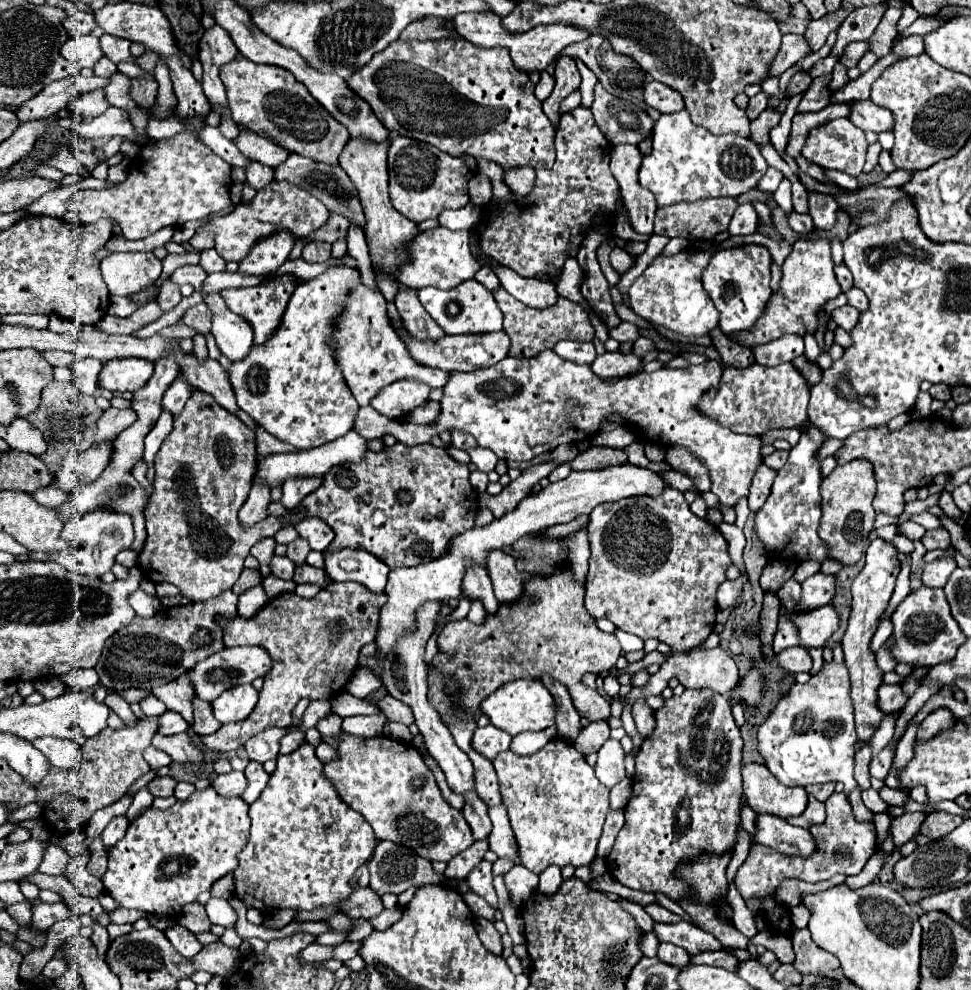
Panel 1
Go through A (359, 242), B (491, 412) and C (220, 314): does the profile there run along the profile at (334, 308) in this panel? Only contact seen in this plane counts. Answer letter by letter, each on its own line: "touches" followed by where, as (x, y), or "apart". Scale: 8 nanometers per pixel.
A: touches (359, 273)
B: touches (355, 417)
C: touches (244, 356)

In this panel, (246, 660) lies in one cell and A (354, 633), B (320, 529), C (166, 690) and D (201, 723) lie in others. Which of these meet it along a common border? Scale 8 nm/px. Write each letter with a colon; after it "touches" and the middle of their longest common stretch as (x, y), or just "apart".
A: touches (259, 646)
B: apart
C: touches (191, 684)
D: touches (203, 699)

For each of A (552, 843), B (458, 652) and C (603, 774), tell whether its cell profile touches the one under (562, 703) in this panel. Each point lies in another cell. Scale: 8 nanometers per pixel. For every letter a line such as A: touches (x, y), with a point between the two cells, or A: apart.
A: touches (565, 739)
B: touches (566, 689)
C: apart

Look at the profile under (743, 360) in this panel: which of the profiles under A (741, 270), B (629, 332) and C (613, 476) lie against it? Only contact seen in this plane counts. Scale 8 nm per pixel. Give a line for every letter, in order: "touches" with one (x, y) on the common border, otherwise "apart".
A: touches (723, 331)
B: apart
C: apart

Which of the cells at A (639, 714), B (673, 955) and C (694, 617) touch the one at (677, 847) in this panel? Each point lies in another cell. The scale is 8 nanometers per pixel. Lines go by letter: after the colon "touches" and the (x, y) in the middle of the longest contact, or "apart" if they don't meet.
A: touches (654, 726)
B: apart
C: touches (708, 688)

